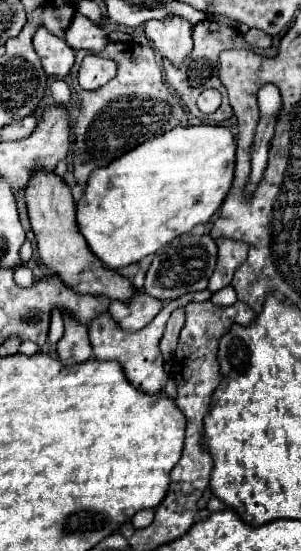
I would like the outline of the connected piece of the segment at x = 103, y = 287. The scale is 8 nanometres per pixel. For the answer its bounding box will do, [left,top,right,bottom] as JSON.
[25,173,135,301]

